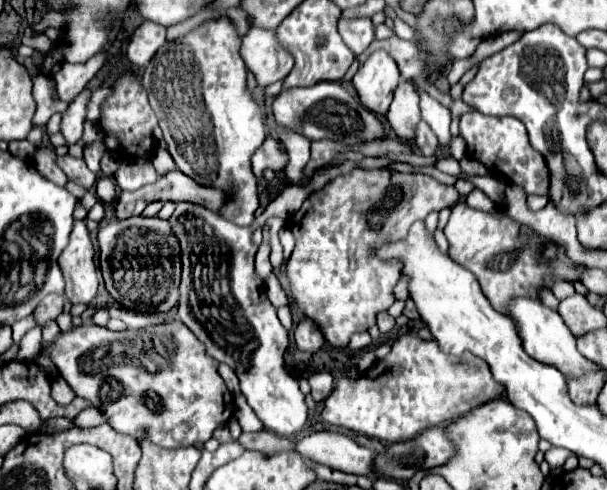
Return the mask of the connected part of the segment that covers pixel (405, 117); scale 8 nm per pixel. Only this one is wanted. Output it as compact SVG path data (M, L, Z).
M400 80L394 92L394 102L386 112L386 118L402 140L414 138L416 122L420 122L420 108L418 108L418 90L408 80Z

